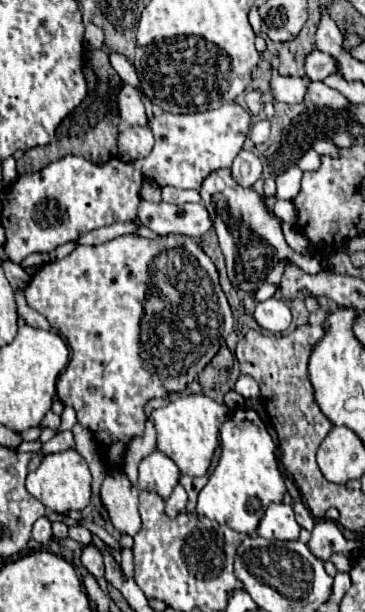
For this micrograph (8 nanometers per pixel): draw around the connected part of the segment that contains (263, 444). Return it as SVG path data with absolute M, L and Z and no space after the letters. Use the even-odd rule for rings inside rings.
M239 408L221 426L221 458L209 482L199 492L197 514L227 524L239 534L253 534L269 504L281 502L285 482L277 462L277 444L269 436L263 420L251 408Z

